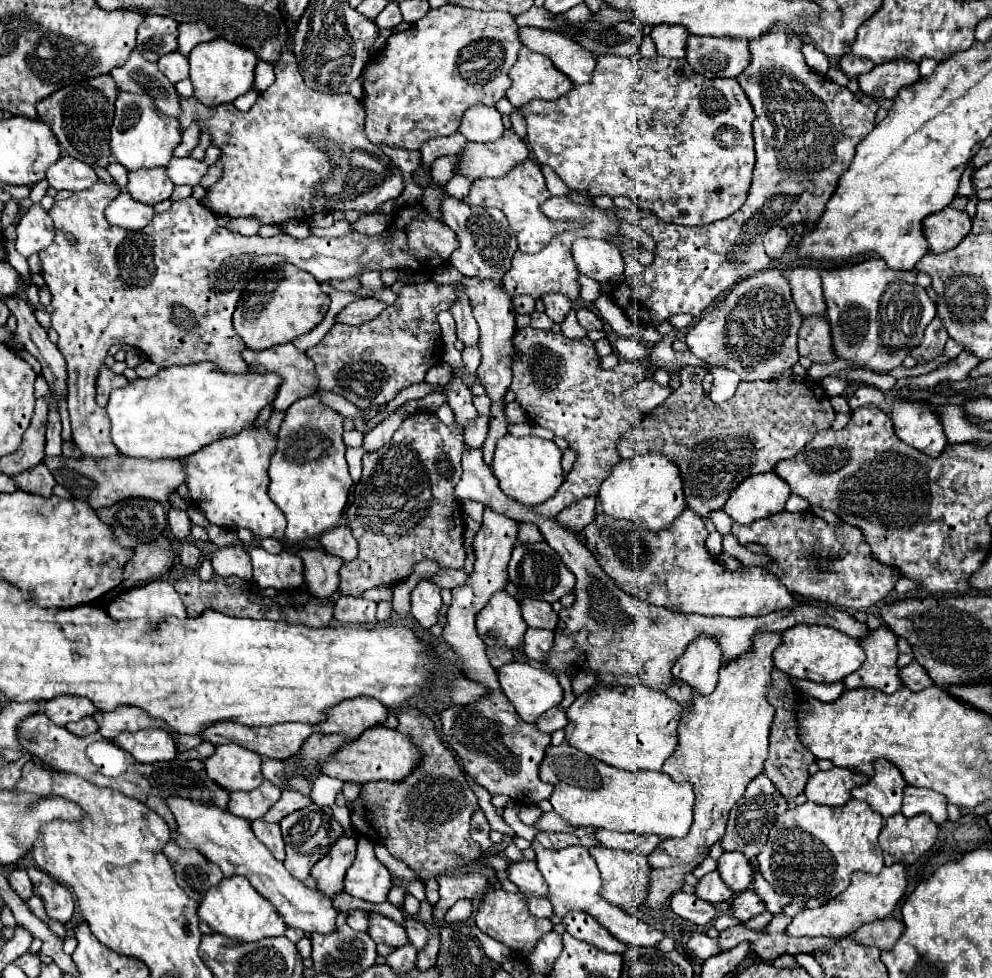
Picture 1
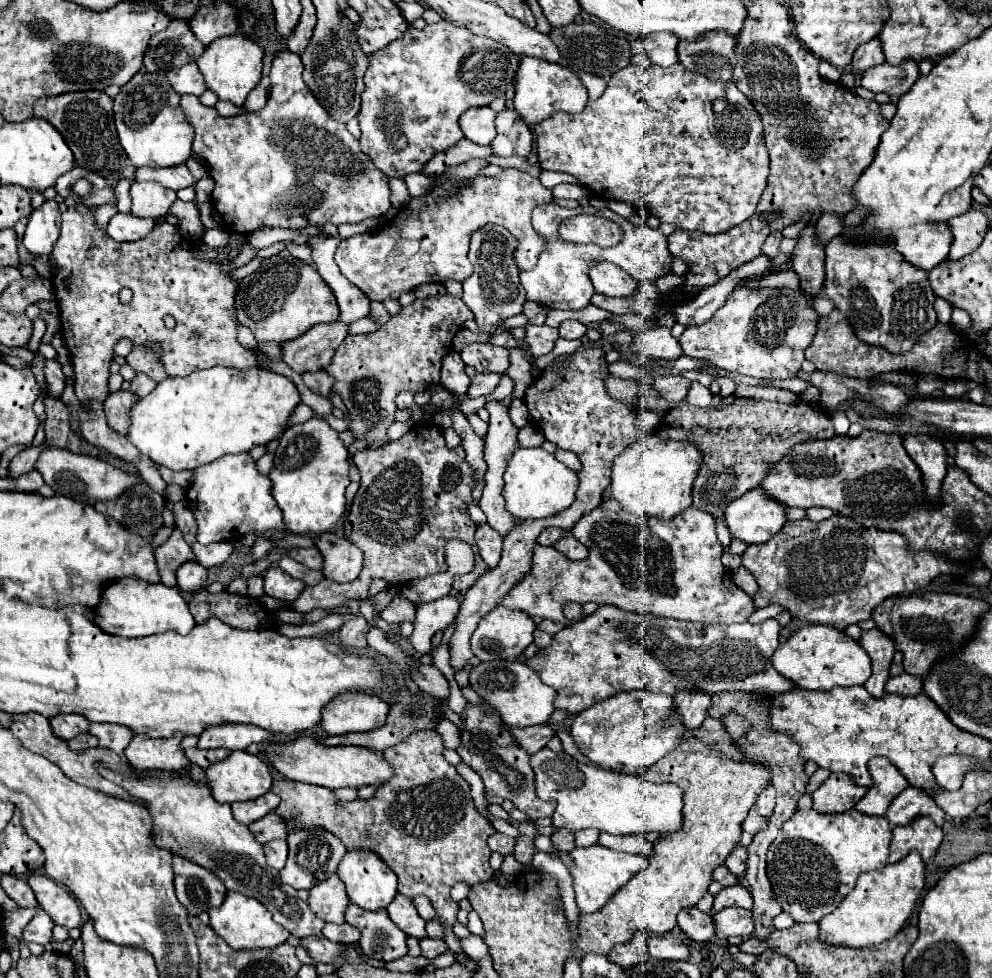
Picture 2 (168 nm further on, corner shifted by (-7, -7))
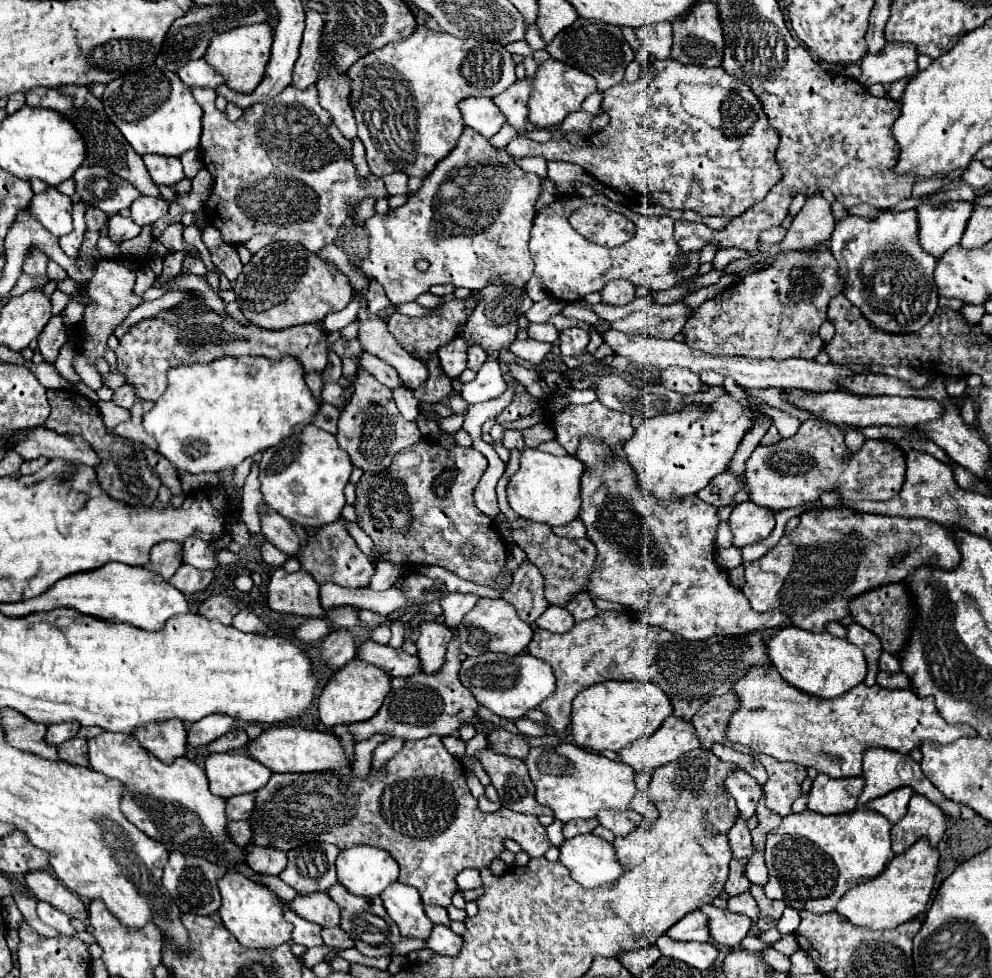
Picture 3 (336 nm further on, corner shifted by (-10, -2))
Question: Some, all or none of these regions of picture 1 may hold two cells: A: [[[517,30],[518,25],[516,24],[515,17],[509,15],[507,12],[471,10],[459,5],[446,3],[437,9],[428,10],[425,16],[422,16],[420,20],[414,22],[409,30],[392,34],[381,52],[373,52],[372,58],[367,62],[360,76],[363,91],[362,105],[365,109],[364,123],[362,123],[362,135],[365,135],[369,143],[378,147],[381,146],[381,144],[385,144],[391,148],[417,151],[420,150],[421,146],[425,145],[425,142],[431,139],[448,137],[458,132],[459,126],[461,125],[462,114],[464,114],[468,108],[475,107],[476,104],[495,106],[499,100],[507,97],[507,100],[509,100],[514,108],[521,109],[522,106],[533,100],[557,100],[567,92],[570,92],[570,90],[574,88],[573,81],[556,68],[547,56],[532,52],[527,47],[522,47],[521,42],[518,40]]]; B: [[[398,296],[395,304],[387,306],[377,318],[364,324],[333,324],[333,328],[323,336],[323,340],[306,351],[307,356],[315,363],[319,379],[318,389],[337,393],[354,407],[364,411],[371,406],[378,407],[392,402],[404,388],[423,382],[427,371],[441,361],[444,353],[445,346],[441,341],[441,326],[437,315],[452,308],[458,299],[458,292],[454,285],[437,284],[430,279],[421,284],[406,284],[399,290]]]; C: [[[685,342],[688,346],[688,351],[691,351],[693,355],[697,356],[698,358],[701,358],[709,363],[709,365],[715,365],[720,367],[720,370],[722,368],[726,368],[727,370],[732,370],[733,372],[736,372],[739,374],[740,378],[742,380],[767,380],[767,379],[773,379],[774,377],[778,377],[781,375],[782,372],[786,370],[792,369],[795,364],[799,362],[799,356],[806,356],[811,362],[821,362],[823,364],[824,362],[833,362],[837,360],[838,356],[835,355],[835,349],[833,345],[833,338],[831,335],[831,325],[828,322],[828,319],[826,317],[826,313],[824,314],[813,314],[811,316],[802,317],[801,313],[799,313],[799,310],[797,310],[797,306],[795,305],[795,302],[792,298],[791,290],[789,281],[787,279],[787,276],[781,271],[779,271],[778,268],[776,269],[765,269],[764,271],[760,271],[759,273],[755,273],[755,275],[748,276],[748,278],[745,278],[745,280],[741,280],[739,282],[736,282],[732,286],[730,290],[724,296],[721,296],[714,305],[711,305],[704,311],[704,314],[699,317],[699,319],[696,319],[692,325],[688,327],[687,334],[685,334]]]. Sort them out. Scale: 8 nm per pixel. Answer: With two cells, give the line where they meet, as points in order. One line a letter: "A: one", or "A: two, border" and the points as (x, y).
A: two, border (521, 46), (517, 59), (507, 71), (510, 85), (504, 93), (505, 96)
B: one
C: two, border (804, 317), (797, 330), (796, 347), (800, 355)

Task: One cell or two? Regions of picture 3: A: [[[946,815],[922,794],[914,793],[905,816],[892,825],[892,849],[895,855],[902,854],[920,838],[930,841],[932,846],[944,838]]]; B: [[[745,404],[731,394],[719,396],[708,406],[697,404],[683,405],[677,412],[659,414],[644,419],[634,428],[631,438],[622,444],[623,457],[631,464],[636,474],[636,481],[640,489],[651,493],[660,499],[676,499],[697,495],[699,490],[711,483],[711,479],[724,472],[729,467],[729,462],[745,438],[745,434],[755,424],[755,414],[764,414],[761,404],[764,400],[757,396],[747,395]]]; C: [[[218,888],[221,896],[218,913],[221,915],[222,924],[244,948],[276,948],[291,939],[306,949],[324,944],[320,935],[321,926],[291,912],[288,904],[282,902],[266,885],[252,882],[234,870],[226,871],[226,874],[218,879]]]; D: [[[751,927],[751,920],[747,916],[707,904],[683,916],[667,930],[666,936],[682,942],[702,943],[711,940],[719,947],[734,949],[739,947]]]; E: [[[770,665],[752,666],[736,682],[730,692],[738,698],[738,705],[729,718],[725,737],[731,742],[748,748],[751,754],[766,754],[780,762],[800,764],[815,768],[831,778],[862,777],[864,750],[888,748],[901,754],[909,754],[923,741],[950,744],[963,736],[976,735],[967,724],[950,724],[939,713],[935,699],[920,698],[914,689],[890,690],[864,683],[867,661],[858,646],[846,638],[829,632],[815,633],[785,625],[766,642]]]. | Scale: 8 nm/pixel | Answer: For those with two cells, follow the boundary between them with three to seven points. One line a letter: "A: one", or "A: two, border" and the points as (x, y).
A: one
B: one
C: two, border (283, 902), (281, 904), (283, 916), (293, 926), (292, 938)
D: two, border (700, 910), (706, 917), (708, 933), (711, 939)
E: two, border (770, 665), (791, 685), (806, 693), (827, 699), (836, 697), (861, 681), (863, 682)

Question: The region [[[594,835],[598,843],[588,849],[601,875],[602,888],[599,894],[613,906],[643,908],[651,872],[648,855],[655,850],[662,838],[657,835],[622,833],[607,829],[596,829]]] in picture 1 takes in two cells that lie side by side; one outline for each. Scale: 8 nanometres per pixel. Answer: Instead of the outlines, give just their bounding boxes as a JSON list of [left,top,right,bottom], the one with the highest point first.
[[594,829,662,855],[588,844,651,908]]

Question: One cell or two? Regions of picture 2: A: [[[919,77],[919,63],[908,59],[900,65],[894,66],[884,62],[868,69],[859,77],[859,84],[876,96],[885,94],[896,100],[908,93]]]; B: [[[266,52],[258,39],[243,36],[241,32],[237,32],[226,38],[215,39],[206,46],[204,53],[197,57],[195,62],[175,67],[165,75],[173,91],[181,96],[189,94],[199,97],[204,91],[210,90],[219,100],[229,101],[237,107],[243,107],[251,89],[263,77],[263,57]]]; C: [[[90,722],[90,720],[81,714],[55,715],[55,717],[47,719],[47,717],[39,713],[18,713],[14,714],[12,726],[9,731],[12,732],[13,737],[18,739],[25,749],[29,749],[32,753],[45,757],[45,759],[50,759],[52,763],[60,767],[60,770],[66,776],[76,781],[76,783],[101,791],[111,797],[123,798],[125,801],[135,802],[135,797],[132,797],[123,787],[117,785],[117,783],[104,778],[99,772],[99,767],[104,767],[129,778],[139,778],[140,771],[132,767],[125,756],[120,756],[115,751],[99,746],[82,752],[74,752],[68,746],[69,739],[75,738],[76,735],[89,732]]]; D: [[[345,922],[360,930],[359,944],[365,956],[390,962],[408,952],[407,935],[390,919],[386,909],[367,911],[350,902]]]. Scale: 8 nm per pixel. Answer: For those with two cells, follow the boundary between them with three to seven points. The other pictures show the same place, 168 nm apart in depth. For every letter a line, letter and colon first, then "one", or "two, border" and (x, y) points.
A: one
B: two, border (195, 61), (195, 65), (203, 77), (207, 89)
C: two, border (49, 719), (48, 722), (51, 729), (58, 736), (67, 740)
D: one

